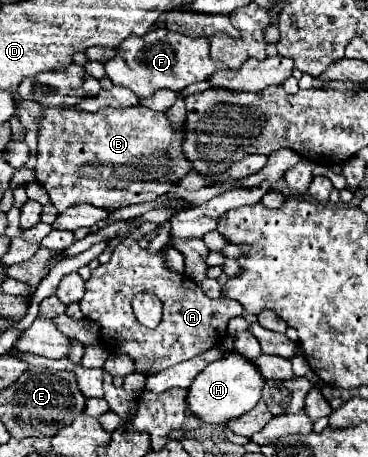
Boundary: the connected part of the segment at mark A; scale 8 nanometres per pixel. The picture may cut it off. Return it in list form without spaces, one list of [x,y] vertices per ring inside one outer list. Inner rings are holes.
[[[133,238],[119,242],[111,260],[93,270],[91,278],[85,282],[85,296],[79,306],[87,320],[99,324],[101,344],[113,354],[127,354],[135,362],[135,372],[145,376],[157,374],[213,348],[227,334],[227,322],[244,313],[235,300],[227,300],[225,296],[217,300],[207,298],[193,280],[187,280],[187,276],[165,266],[163,250],[153,256],[149,250],[139,248]],[[139,292],[155,292],[163,302],[163,320],[155,330],[149,330],[135,320],[131,300]]]

